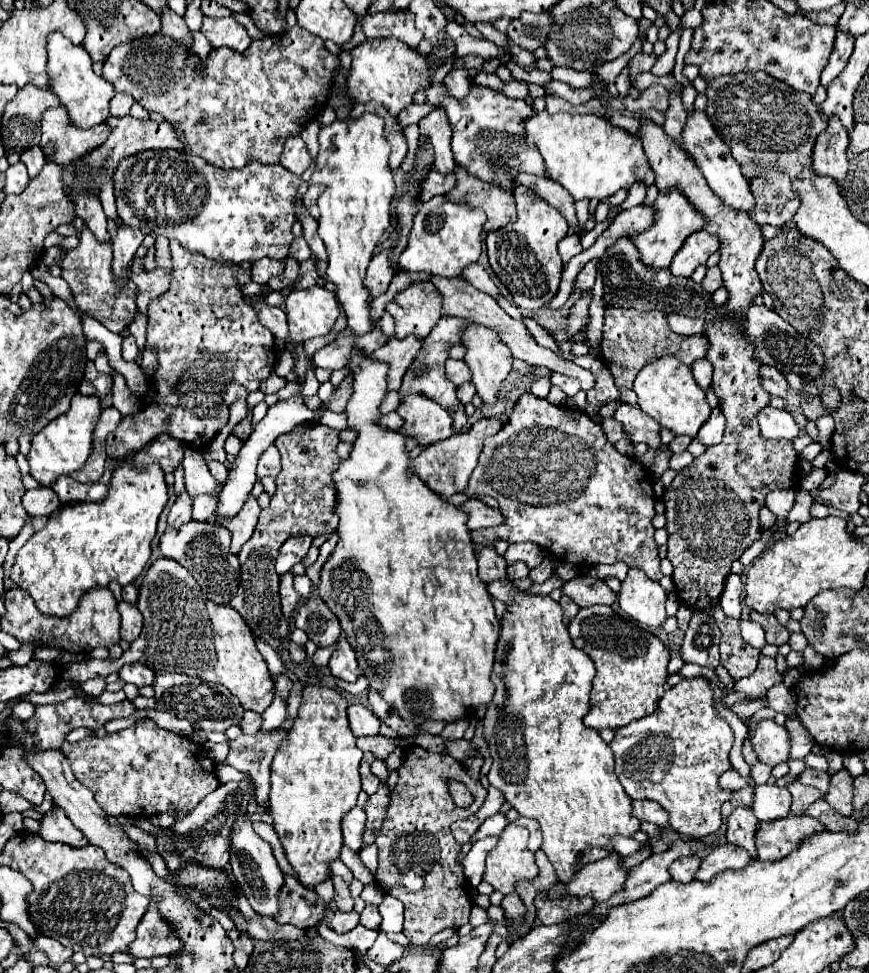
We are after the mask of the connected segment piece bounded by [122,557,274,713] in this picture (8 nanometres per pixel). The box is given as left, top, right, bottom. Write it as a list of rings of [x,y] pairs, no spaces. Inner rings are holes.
[[[166,557],[156,559],[142,579],[136,607],[144,615],[144,629],[122,657],[124,663],[142,663],[158,673],[184,673],[222,683],[240,699],[244,709],[256,713],[264,713],[272,703],[272,677],[264,657],[256,649],[250,627],[230,605],[206,599],[188,569]],[[150,647],[154,655],[150,655]]]

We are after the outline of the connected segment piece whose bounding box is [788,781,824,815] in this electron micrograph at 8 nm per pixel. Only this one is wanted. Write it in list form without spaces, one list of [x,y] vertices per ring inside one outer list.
[[[798,781],[788,783],[788,791],[792,793],[792,811],[790,811],[792,815],[804,815],[806,809],[808,809],[814,801],[818,801],[818,799],[824,797],[822,793],[818,793],[818,789],[806,787],[806,785],[798,783]]]

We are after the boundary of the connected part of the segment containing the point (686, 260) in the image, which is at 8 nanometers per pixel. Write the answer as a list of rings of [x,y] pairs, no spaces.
[[[698,231],[698,233],[692,233],[682,249],[676,253],[672,265],[670,265],[670,271],[672,275],[682,275],[682,277],[690,277],[692,271],[700,265],[706,263],[706,259],[716,253],[720,249],[720,241],[718,237],[706,233],[706,231]]]

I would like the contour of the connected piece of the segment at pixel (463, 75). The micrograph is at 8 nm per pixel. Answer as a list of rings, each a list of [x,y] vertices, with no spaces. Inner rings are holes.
[[[454,69],[446,75],[444,79],[444,85],[448,87],[450,95],[462,99],[466,93],[468,93],[468,87],[470,87],[470,81],[468,81],[468,71],[466,69]]]

